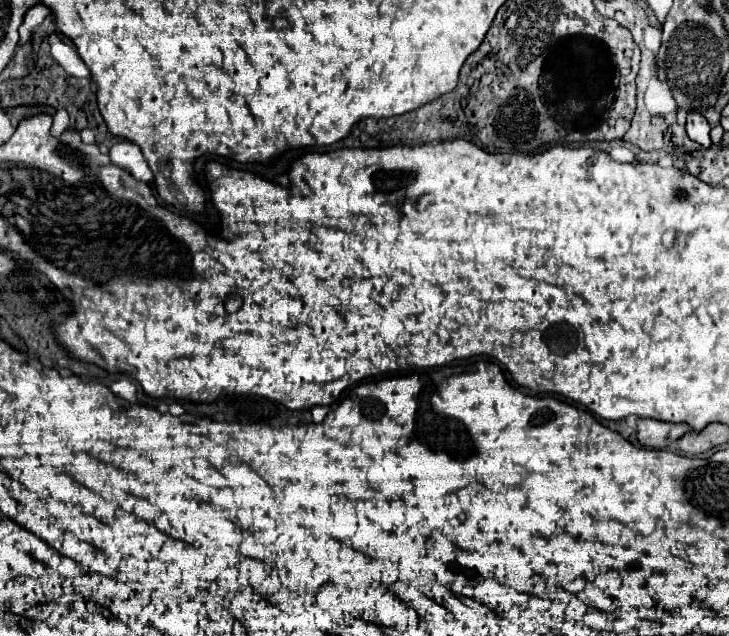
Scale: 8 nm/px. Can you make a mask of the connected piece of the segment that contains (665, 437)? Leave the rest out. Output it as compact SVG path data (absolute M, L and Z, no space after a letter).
M642 418L642 420L638 420L636 438L646 448L662 450L662 448L670 446L672 442L676 442L686 432L688 432L686 424L668 424L668 422Z

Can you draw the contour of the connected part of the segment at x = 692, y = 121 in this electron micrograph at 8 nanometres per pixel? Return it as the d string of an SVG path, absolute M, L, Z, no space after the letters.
M688 112L688 122L686 122L686 132L690 136L690 140L698 142L704 148L712 146L710 140L710 124L706 122L706 118L700 112Z

